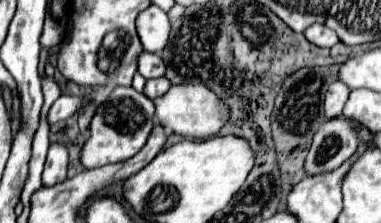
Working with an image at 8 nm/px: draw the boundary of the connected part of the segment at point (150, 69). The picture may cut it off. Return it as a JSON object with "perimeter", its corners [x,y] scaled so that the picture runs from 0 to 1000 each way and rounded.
{"perimeter":[[[373,233],[367,242],[367,278],[362,278],[362,323],[388,359],[388,350],[415,350],[430,341],[430,278],[420,251],[394,242],[394,233]]]}

